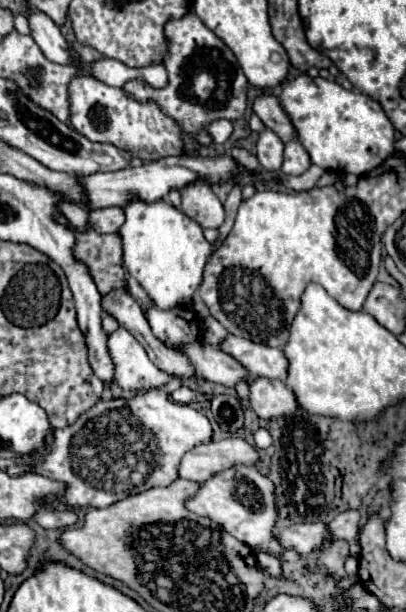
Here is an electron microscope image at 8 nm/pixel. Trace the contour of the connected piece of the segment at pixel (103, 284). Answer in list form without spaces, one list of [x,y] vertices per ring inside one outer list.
[[[87,226],[85,234],[75,232],[75,256],[89,266],[101,294],[125,286],[121,268],[121,240],[117,234],[97,234]]]

